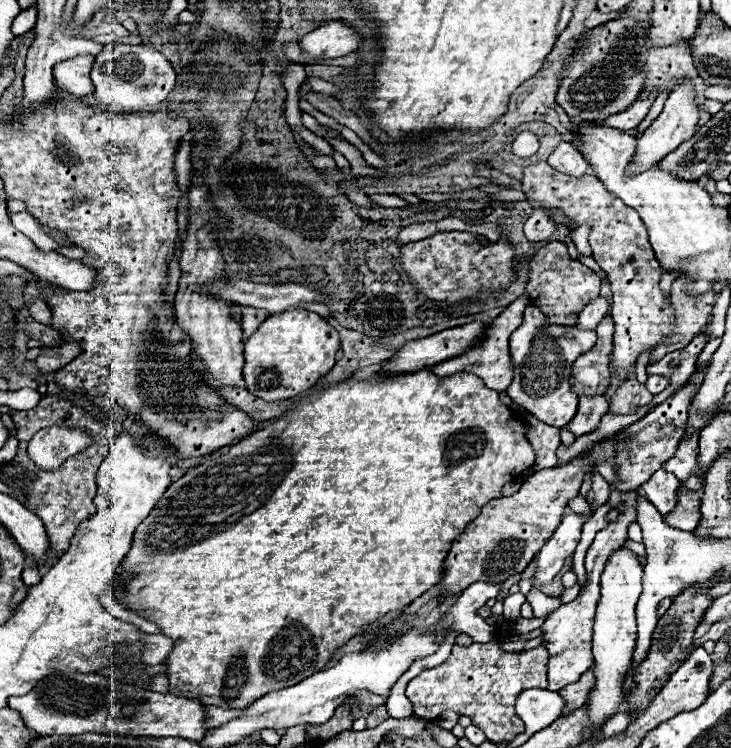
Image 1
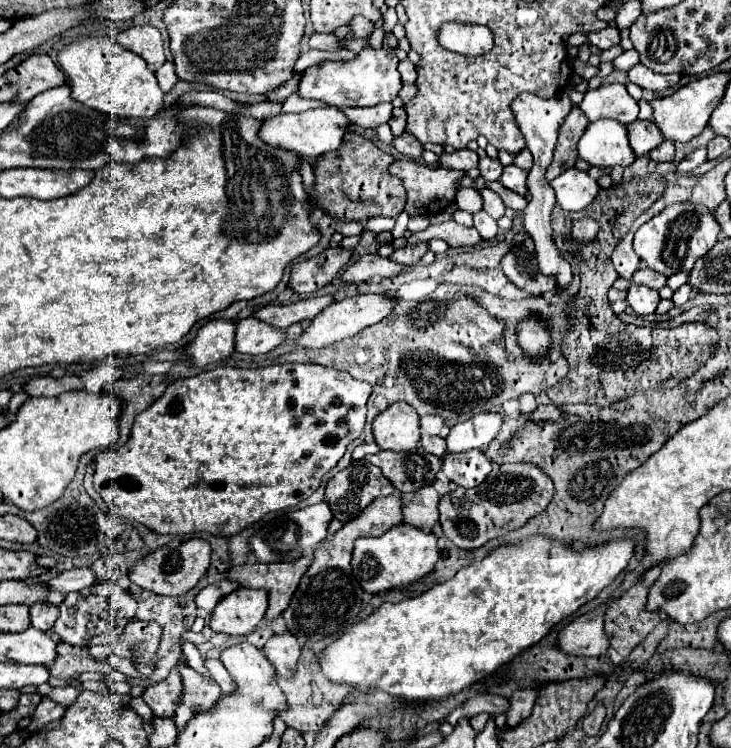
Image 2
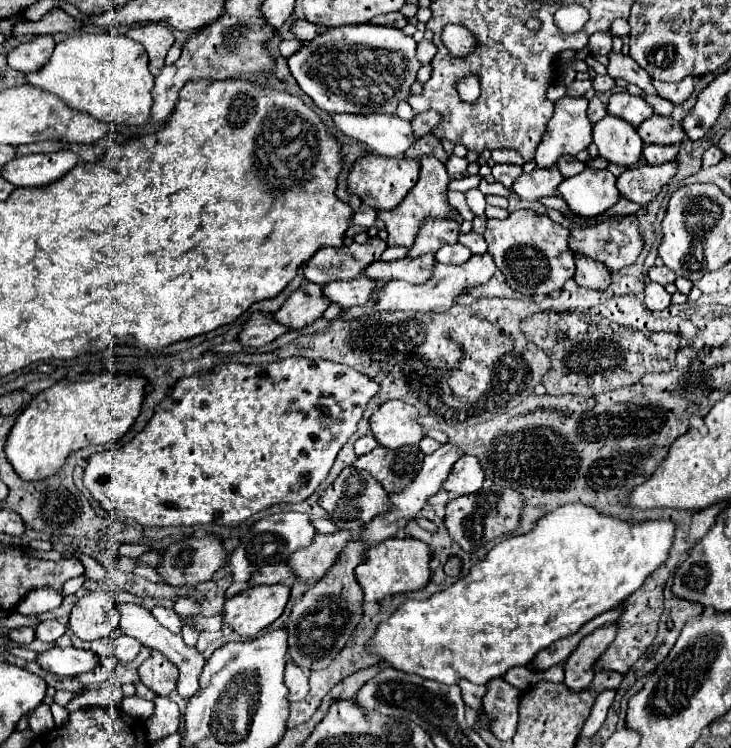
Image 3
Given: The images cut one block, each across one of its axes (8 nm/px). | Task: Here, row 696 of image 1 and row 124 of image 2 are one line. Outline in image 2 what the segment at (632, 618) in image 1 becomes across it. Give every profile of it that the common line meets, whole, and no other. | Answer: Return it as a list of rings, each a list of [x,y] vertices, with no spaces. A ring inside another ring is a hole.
[[[598,120],[588,124],[578,142],[578,156],[598,168],[626,168],[636,158],[626,140],[626,126],[614,120]]]

